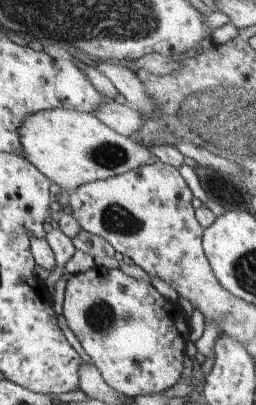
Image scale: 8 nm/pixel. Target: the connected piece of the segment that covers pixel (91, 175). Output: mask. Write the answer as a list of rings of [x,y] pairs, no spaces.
[[[56,108],[28,114],[20,128],[22,155],[52,183],[71,192],[84,183],[108,179],[142,165],[158,162],[149,147],[138,144],[130,137],[118,134],[102,124],[92,113]]]

